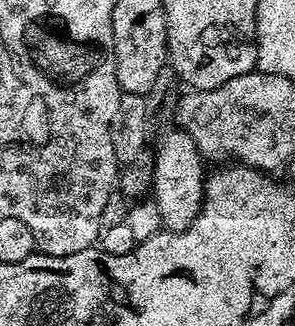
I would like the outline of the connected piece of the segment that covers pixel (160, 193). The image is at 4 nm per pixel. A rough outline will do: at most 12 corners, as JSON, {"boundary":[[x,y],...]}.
{"boundary":[[171,128],[154,154],[161,225],[183,230],[202,207],[204,159]]}

